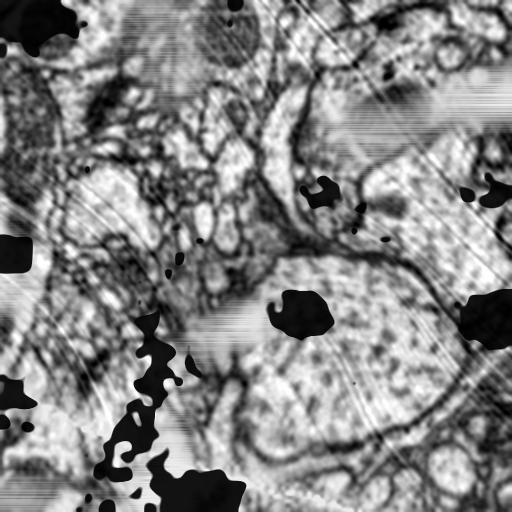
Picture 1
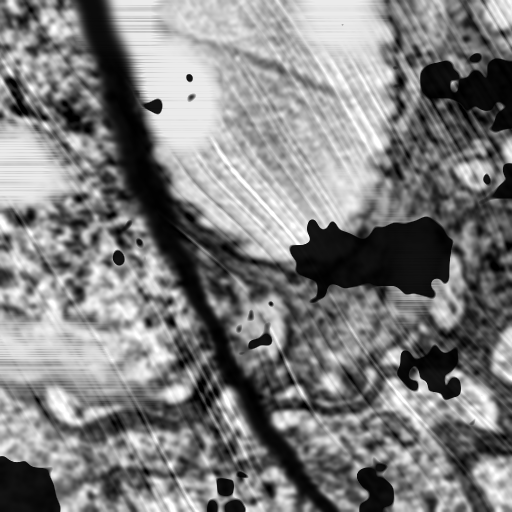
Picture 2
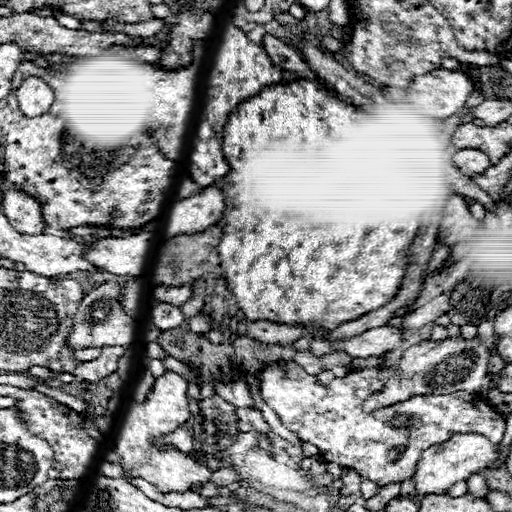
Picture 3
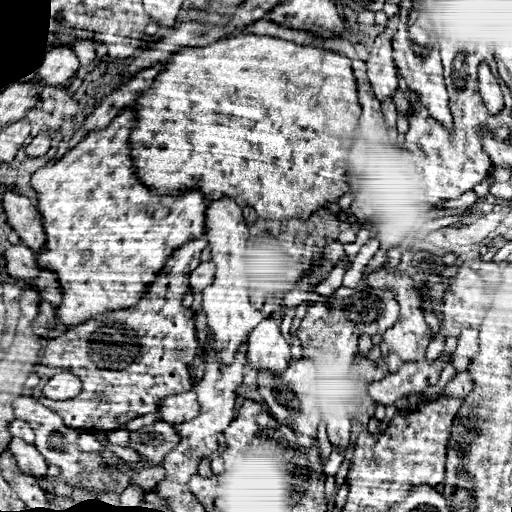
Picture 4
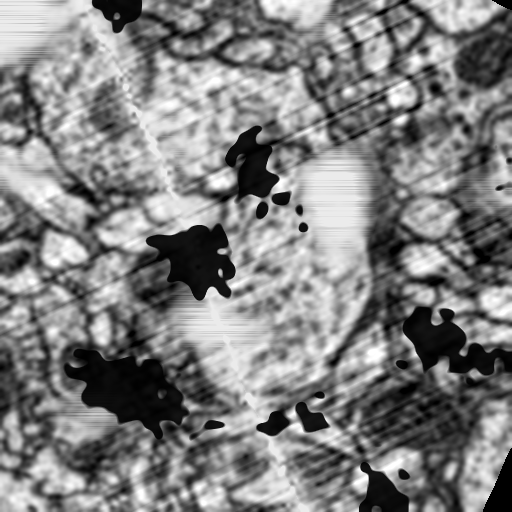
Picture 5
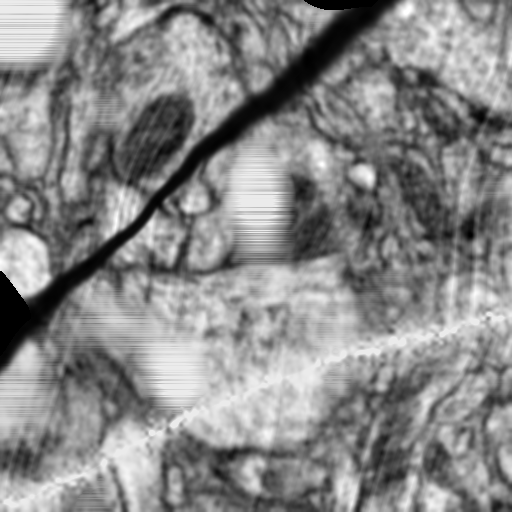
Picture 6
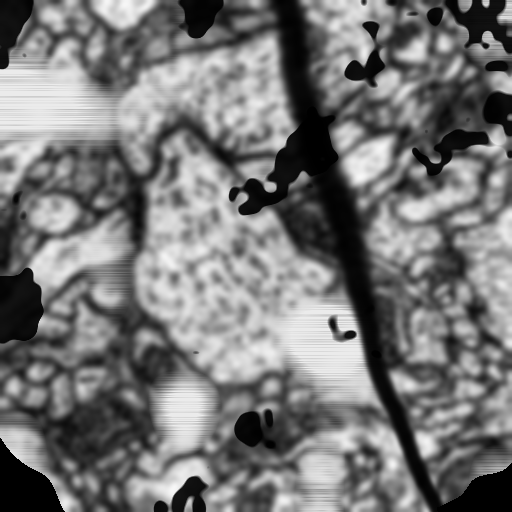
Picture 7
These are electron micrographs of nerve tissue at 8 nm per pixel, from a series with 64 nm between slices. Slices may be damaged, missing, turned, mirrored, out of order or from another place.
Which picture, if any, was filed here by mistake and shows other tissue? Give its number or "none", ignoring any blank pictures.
2

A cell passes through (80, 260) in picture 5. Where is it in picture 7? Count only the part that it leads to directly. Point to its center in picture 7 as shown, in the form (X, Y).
(367, 161)

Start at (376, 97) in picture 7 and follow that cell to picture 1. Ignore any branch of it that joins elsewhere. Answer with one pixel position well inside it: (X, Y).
(338, 49)

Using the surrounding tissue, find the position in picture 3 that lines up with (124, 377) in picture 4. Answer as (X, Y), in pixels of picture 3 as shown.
(52, 161)

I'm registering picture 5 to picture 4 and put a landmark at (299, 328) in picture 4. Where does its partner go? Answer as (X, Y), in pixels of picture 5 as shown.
(79, 293)

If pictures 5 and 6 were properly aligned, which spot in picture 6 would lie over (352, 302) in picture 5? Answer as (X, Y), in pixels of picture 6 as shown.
(210, 424)

